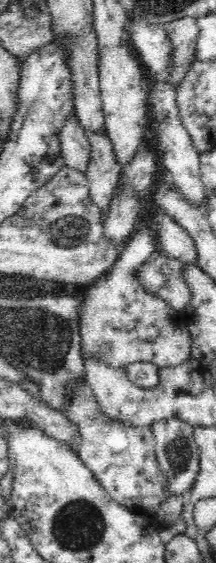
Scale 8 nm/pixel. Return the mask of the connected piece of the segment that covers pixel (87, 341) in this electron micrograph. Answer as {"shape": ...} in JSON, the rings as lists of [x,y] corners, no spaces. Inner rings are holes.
{"shape":[[[143,227],[121,248],[118,261],[113,268],[93,285],[82,289],[83,309],[79,313],[81,324],[82,349],[81,355],[85,358],[99,358],[113,368],[125,368],[135,362],[149,362],[156,369],[167,366],[181,365],[191,359],[192,338],[185,327],[183,313],[173,309],[165,300],[149,293],[137,280],[138,270],[146,263],[157,250],[156,232],[152,227]]]}

